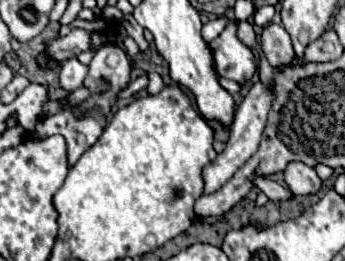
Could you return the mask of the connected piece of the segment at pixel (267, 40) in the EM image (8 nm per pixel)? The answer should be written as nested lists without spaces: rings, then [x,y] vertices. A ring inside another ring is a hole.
[[[267,24],[261,34],[261,48],[269,60],[271,66],[283,66],[293,62],[293,46],[287,30],[279,24]]]

